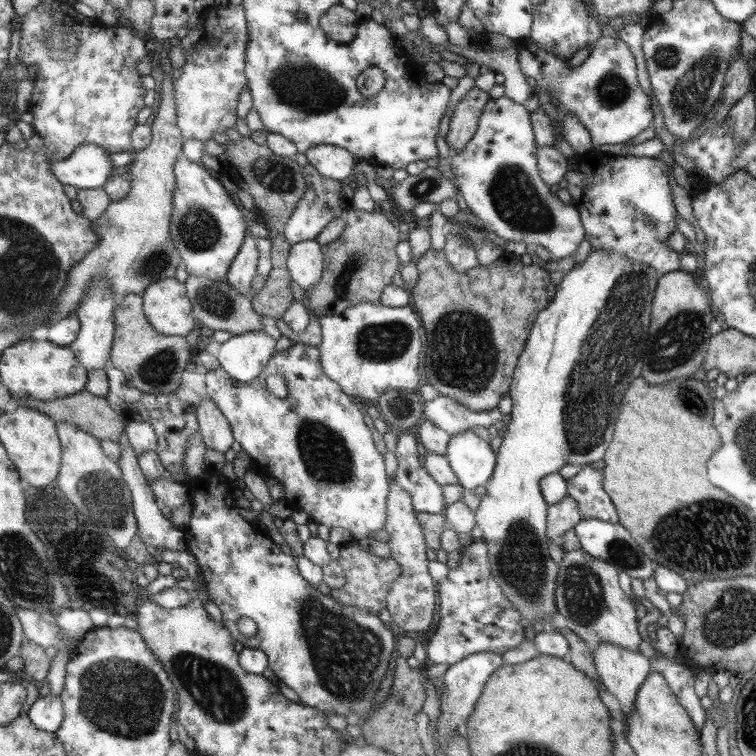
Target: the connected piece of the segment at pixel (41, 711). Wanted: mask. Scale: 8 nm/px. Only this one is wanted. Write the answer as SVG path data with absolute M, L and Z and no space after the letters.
M56 694L42 697L32 708L31 718L40 730L57 733L66 719L64 699Z

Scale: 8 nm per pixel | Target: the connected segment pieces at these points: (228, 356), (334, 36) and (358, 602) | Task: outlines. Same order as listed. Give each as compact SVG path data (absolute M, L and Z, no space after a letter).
M250 330L233 335L222 343L217 355L220 366L238 382L251 382L260 376L274 354L276 340L264 331Z
M336 5L319 21L323 32L333 41L340 43L350 43L356 36L359 20L355 12L343 8L341 5Z
M353 541L341 546L340 558L338 560L346 576L346 583L340 589L332 589L332 598L348 606L366 609L368 613L378 613L387 608L388 591L391 590L392 584L400 577L401 569L398 561L392 558L380 558L374 556Z

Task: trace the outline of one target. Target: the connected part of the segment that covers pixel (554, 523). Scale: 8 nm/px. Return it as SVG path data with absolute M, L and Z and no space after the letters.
M570 496L548 508L548 538L560 541L562 533L574 529L583 519L579 504Z

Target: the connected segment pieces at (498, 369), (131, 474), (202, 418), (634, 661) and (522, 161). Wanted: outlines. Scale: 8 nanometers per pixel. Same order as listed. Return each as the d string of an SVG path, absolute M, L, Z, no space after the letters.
M436 249L420 255L415 265L418 282L411 293L411 305L423 318L424 332L428 337L424 358L424 370L428 374L426 382L432 384L440 395L456 400L472 412L496 408L504 394L511 390L516 365L526 350L528 336L538 314L553 301L556 294L548 268L540 263L524 264L520 255L504 252L488 267L479 264L460 273L448 263L444 250Z
M125 430L121 433L117 444L121 449L121 456L118 463L119 468L122 470L127 488L130 490L132 497L135 498L135 512L136 519L139 520L140 538L144 541L148 549L154 548L154 550L158 550L158 548L166 548L166 550L185 550L187 548L185 532L176 529L171 522L164 517L160 508L158 508L153 491L150 489L148 482L146 482L146 476L139 466L137 455L128 441Z
M210 397L200 400L199 432L202 434L206 449L221 453L228 452L235 441L228 420Z
M600 641L593 650L594 662L601 684L620 701L622 712L628 716L633 712L636 695L651 672L650 660L642 654L632 654L630 649Z
M505 95L496 100L492 99L484 106L479 128L471 142L462 149L462 152L452 154L449 163L469 210L472 210L486 227L504 240L510 242L522 240L526 244L544 247L555 261L572 256L578 250L580 242L584 240L582 216L578 214L576 207L566 206L556 196L552 196L546 181L540 176L537 167L538 146L531 124L531 113L524 105L510 101Z

